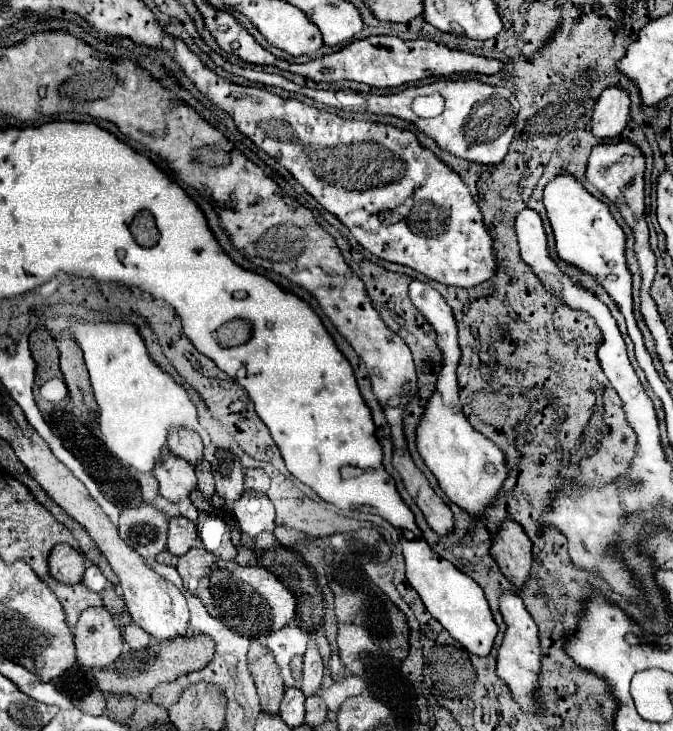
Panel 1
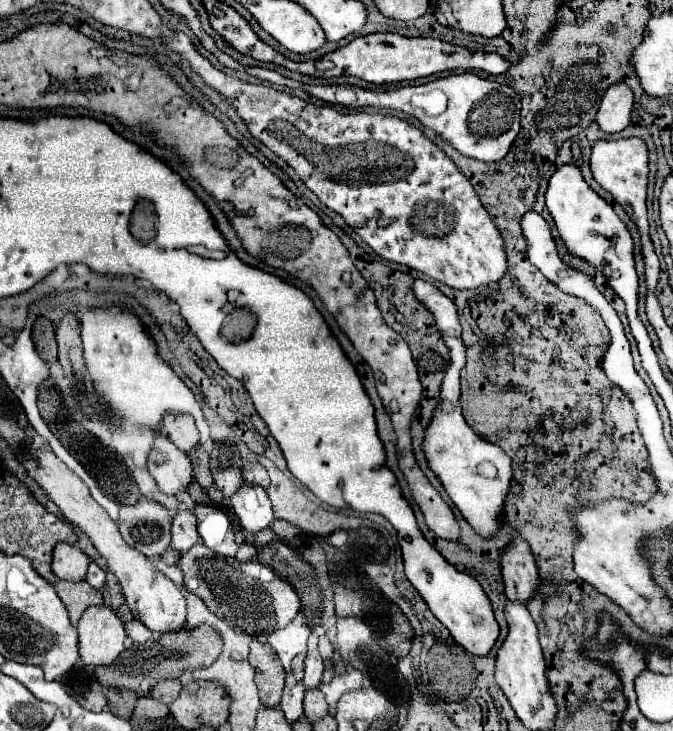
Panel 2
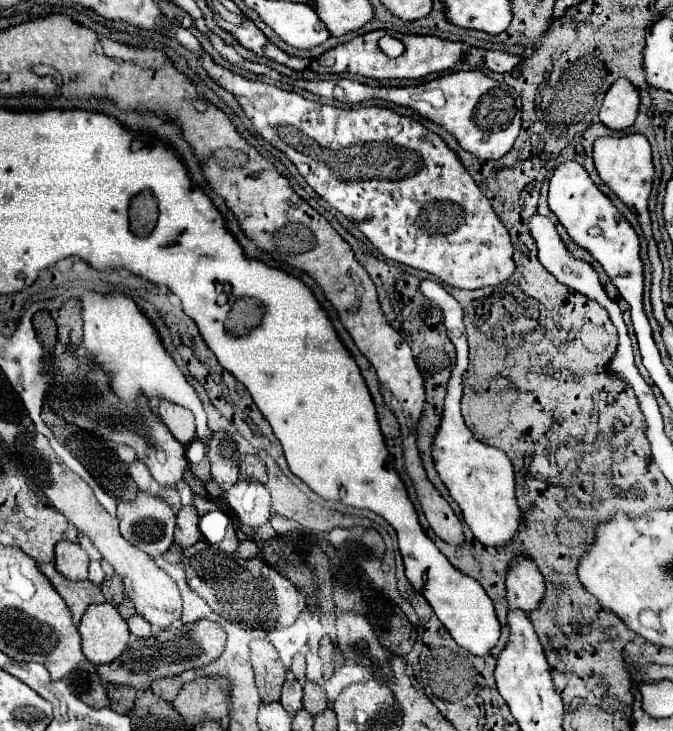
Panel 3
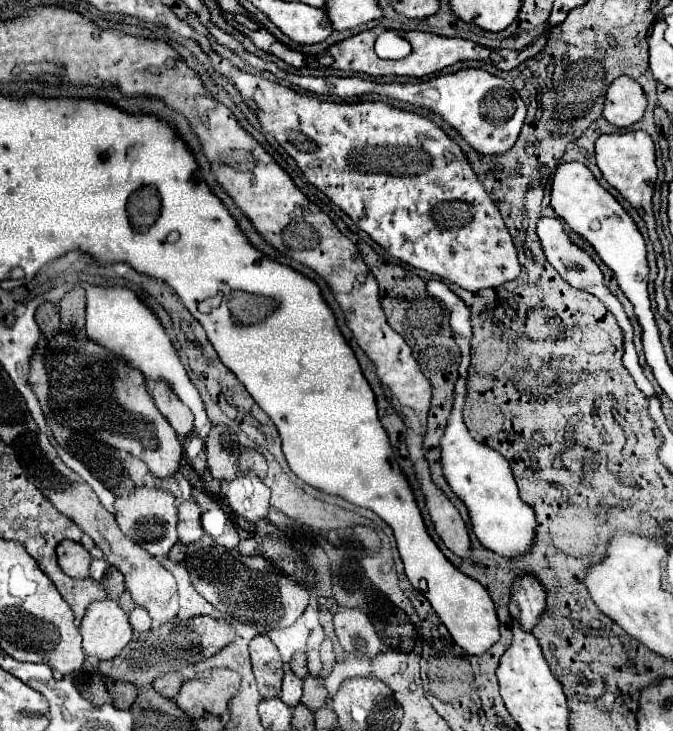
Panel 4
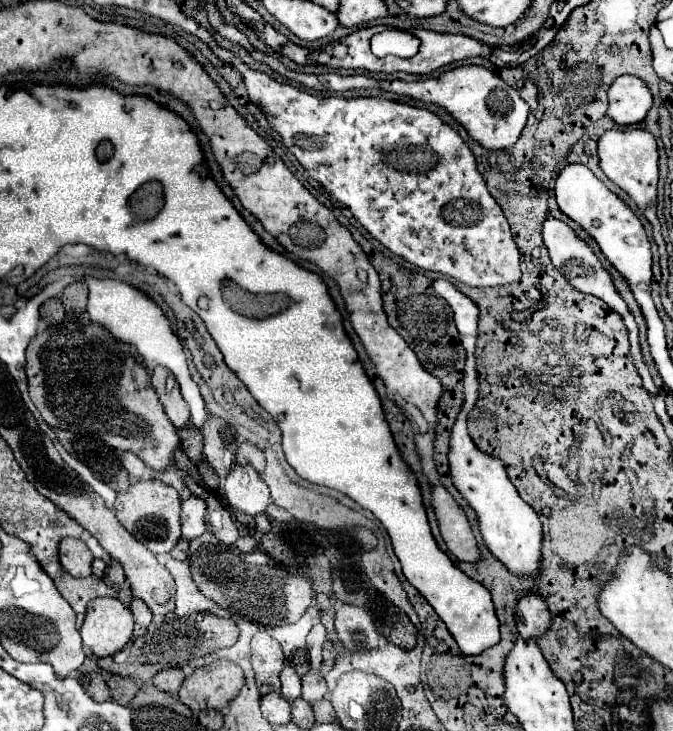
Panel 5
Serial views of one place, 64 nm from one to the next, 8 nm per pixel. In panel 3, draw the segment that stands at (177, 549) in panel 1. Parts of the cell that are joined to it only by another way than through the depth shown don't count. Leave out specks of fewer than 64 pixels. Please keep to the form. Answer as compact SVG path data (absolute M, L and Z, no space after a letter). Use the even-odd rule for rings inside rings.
M182 506L176 514L176 544L182 548L188 548L192 544L196 544L202 538L202 532L198 528L198 512L196 508L190 506Z

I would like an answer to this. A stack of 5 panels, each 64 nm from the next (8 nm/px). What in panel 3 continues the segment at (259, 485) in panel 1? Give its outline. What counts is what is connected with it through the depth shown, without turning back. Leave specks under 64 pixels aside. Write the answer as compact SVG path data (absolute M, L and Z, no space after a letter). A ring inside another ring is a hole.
M248 454L248 456L244 456L244 460L240 464L240 476L244 476L244 478L248 478L248 476L258 478L264 484L268 480L268 476L266 476L266 464L262 462L260 456Z

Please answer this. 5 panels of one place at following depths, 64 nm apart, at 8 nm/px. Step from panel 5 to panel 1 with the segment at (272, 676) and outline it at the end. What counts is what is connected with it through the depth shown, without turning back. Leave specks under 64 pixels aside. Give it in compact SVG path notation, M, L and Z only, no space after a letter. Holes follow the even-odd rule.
M252 640L250 644L248 668L254 676L262 710L268 714L276 714L284 698L284 680L280 676L280 668L274 656L270 654L270 650L256 640Z

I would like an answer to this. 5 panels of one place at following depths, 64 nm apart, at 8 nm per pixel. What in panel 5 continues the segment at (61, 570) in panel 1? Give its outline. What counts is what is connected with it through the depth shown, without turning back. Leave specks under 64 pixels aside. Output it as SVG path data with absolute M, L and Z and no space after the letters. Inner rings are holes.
M64 538L60 542L60 564L74 576L84 578L92 574L92 552L78 538Z

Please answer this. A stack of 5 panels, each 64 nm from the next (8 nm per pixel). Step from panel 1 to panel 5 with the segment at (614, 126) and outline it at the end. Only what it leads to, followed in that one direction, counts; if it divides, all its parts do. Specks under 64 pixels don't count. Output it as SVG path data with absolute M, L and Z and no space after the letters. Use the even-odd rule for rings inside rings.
M620 76L608 90L608 116L616 124L640 124L652 108L652 94L638 76Z

